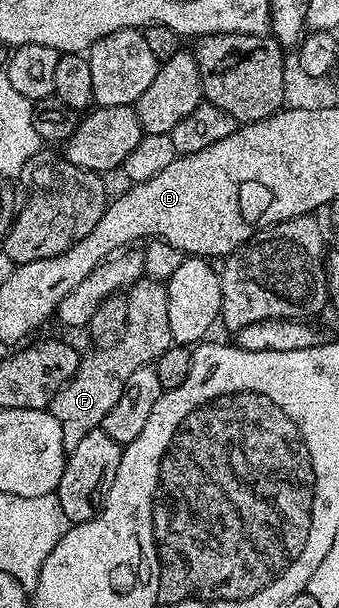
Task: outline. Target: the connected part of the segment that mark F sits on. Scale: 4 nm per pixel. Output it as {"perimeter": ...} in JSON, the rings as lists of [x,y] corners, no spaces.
{"perimeter":[[[148,277],[138,279],[132,287],[128,288],[126,301],[126,327],[118,342],[110,347],[90,350],[90,355],[86,354],[82,358],[71,381],[67,381],[67,385],[63,385],[63,389],[59,389],[59,393],[55,393],[55,397],[47,408],[55,417],[55,421],[59,421],[59,429],[63,429],[63,445],[66,452],[73,451],[75,445],[79,445],[79,441],[83,441],[83,437],[87,437],[87,433],[100,428],[103,417],[107,417],[107,413],[111,413],[111,409],[115,406],[115,401],[119,401],[120,395],[123,394],[123,385],[127,385],[127,377],[131,377],[131,373],[135,373],[135,369],[143,369],[156,364],[158,362],[156,359],[169,346],[174,346],[171,324],[168,321],[168,289],[162,280]]]}

